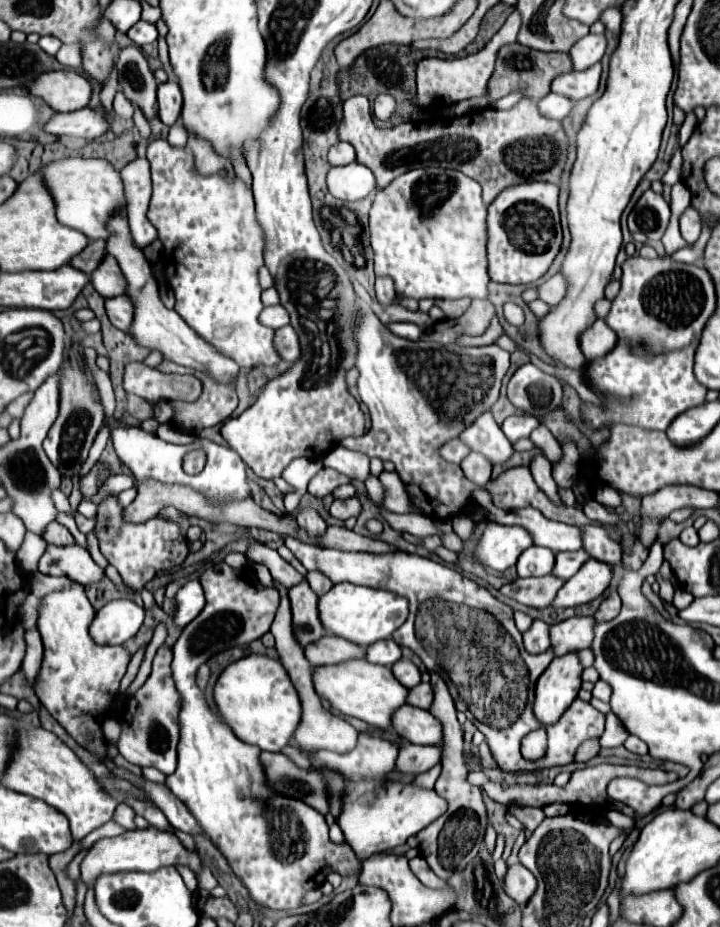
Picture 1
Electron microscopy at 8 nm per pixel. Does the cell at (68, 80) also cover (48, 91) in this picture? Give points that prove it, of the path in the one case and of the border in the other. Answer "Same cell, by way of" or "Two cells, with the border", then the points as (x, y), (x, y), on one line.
Same cell, by way of (58, 86)

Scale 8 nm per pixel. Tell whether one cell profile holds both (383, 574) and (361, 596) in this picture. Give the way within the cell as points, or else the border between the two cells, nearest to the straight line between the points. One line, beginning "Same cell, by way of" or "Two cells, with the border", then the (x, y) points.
Two cells, with the border (335, 584), (348, 582), (373, 587), (374, 589), (391, 591), (407, 599), (409, 605)

